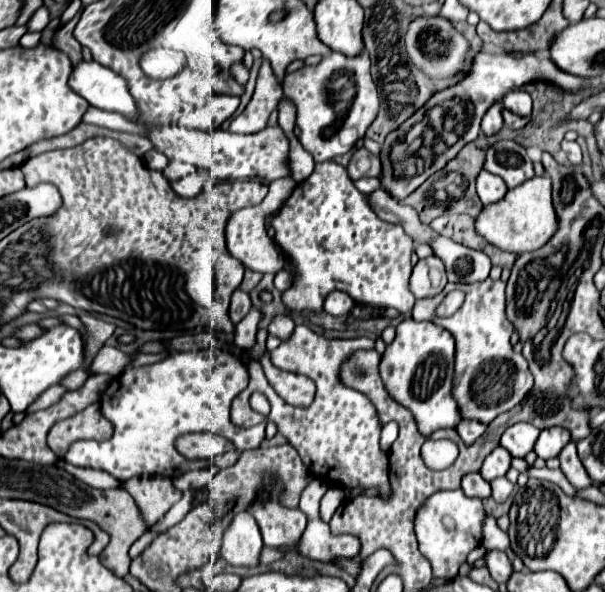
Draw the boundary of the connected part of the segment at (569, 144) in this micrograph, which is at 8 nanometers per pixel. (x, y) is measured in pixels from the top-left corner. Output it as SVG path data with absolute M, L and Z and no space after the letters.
M563 141L561 149L567 153L567 159L571 165L579 165L581 163L581 147L575 141Z

